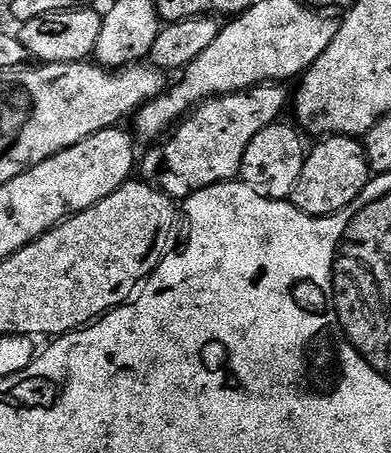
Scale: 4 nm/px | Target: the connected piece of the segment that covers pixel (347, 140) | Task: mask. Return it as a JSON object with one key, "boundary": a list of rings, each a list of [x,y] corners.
{"boundary":[[[331,135],[314,143],[317,144],[313,149],[311,147],[305,156],[305,164],[302,173],[299,174],[298,183],[294,185],[291,202],[294,207],[298,207],[300,211],[308,215],[334,215],[336,211],[341,211],[347,205],[351,205],[351,201],[355,201],[359,193],[363,193],[363,189],[371,178],[369,162],[365,156],[364,146],[352,135]]]}

